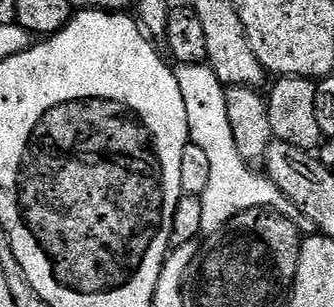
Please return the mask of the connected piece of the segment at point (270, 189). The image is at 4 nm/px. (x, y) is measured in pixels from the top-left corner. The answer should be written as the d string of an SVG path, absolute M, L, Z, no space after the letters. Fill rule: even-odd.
M195 62L178 66L175 74L179 81L179 93L183 93L190 140L199 149L203 149L207 156L207 165L213 163L213 187L208 189L213 191L213 203L221 203L221 207L213 207L213 215L221 211L221 215L229 215L233 219L242 211L272 211L274 215L294 220L302 236L314 234L315 228L311 219L303 215L297 205L287 201L284 190L280 186L268 183L263 176L249 171L250 166L239 155L231 125L228 124L226 88L217 80L215 73L208 65Z

